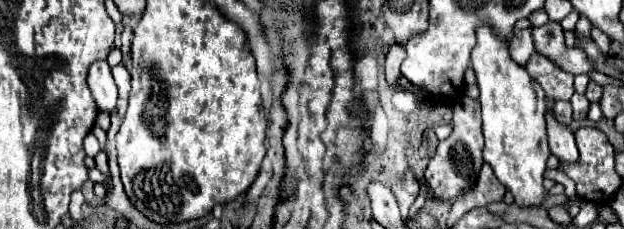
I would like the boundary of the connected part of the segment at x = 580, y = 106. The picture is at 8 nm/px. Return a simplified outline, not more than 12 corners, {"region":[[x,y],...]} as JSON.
{"region":[[573,94],[573,120],[587,118],[589,100]]}

